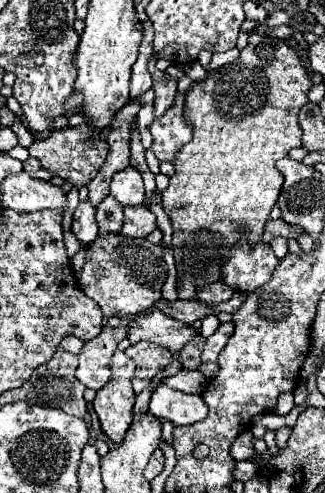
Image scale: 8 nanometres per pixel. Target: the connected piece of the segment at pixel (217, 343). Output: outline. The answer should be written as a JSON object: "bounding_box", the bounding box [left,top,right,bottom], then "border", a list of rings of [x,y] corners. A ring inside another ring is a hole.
{"bounding_box":[201,322,233,362],"border":[[[227,322],[227,324],[221,324],[213,336],[207,338],[205,342],[205,348],[203,348],[203,354],[201,354],[201,360],[203,362],[217,362],[223,346],[229,342],[233,334],[233,322]]]}

